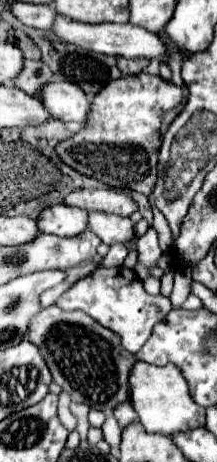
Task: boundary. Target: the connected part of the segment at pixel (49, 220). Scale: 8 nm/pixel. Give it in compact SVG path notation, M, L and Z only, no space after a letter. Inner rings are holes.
M54 204L46 208L36 222L42 232L48 232L60 238L74 238L74 236L80 236L84 230L88 230L86 210L78 210L62 204Z

